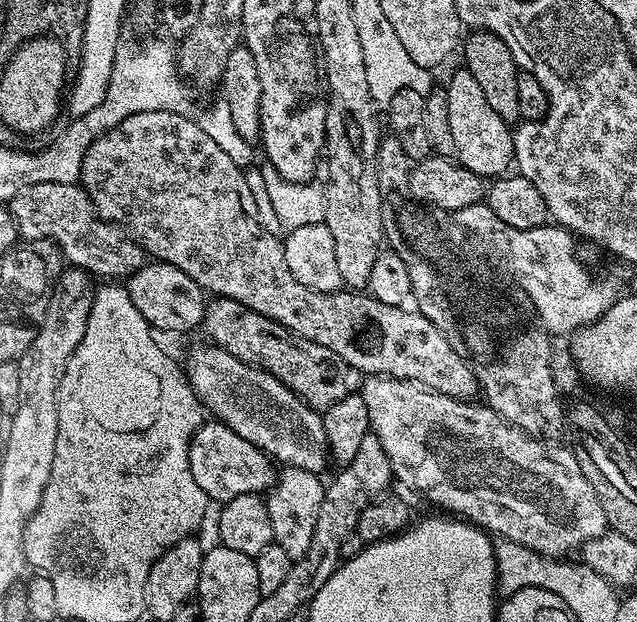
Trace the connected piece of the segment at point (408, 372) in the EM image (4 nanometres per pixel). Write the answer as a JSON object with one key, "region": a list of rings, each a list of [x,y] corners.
{"region":[[[147,110],[143,114],[131,114],[131,118],[123,118],[121,127],[103,133],[87,150],[87,154],[83,158],[83,170],[79,183],[85,189],[86,195],[89,196],[89,201],[93,203],[93,209],[97,215],[109,224],[116,224],[154,261],[164,262],[183,270],[183,274],[187,274],[187,278],[191,278],[201,289],[214,297],[226,296],[231,298],[235,302],[279,322],[284,328],[294,332],[295,335],[307,338],[311,342],[319,342],[319,346],[327,346],[327,350],[331,350],[335,355],[341,357],[342,362],[349,365],[354,373],[361,372],[360,374],[365,376],[390,376],[396,380],[418,380],[420,384],[427,385],[431,390],[435,390],[439,394],[447,394],[456,400],[472,401],[478,395],[477,378],[471,370],[471,366],[453,349],[451,342],[447,342],[447,338],[443,338],[443,334],[439,334],[436,326],[420,312],[416,310],[408,312],[405,308],[397,308],[396,303],[382,304],[381,301],[373,299],[372,295],[358,294],[353,290],[316,292],[303,286],[303,282],[299,282],[299,278],[295,278],[295,274],[291,274],[291,269],[287,266],[284,243],[260,225],[258,210],[250,189],[247,187],[242,165],[231,162],[231,158],[227,158],[227,154],[223,154],[223,150],[219,150],[219,146],[215,146],[215,141],[197,125],[196,119],[167,110]]]}

